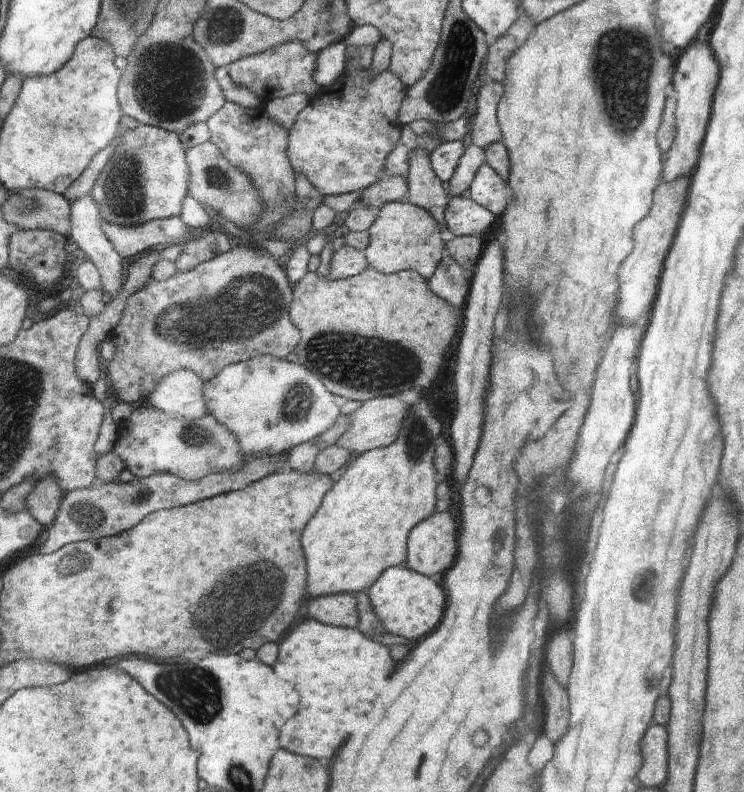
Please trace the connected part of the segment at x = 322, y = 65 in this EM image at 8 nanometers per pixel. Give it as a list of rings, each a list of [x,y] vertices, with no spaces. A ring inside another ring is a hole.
[[[342,39],[337,43],[329,44],[324,50],[317,52],[316,72],[314,80],[318,86],[333,85],[338,77],[345,72],[345,50],[348,47]]]

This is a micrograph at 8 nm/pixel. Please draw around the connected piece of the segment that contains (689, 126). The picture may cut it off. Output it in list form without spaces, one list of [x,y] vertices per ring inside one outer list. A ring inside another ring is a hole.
[[[700,38],[684,49],[684,54],[677,59],[678,63],[672,72],[671,82],[674,85],[677,105],[675,106],[676,134],[663,161],[661,180],[672,182],[675,178],[692,175],[700,158],[701,144],[712,112],[714,91],[719,83],[720,68],[714,60],[714,53],[708,42],[698,42]]]

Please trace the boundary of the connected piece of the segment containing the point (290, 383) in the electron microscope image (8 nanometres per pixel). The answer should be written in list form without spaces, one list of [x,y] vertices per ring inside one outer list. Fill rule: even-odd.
[[[258,356],[242,364],[232,364],[226,368],[226,372],[222,372],[222,376],[214,376],[214,380],[206,382],[206,400],[210,400],[209,414],[218,416],[218,422],[240,441],[246,457],[286,454],[299,444],[308,443],[324,434],[340,416],[334,396],[310,370],[299,362],[276,360],[272,356]]]

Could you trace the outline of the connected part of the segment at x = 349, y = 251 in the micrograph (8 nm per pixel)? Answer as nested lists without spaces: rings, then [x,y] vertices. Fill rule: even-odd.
[[[345,244],[339,250],[333,252],[326,278],[331,281],[349,279],[360,274],[368,266],[369,261],[365,256],[365,251],[353,249]]]

